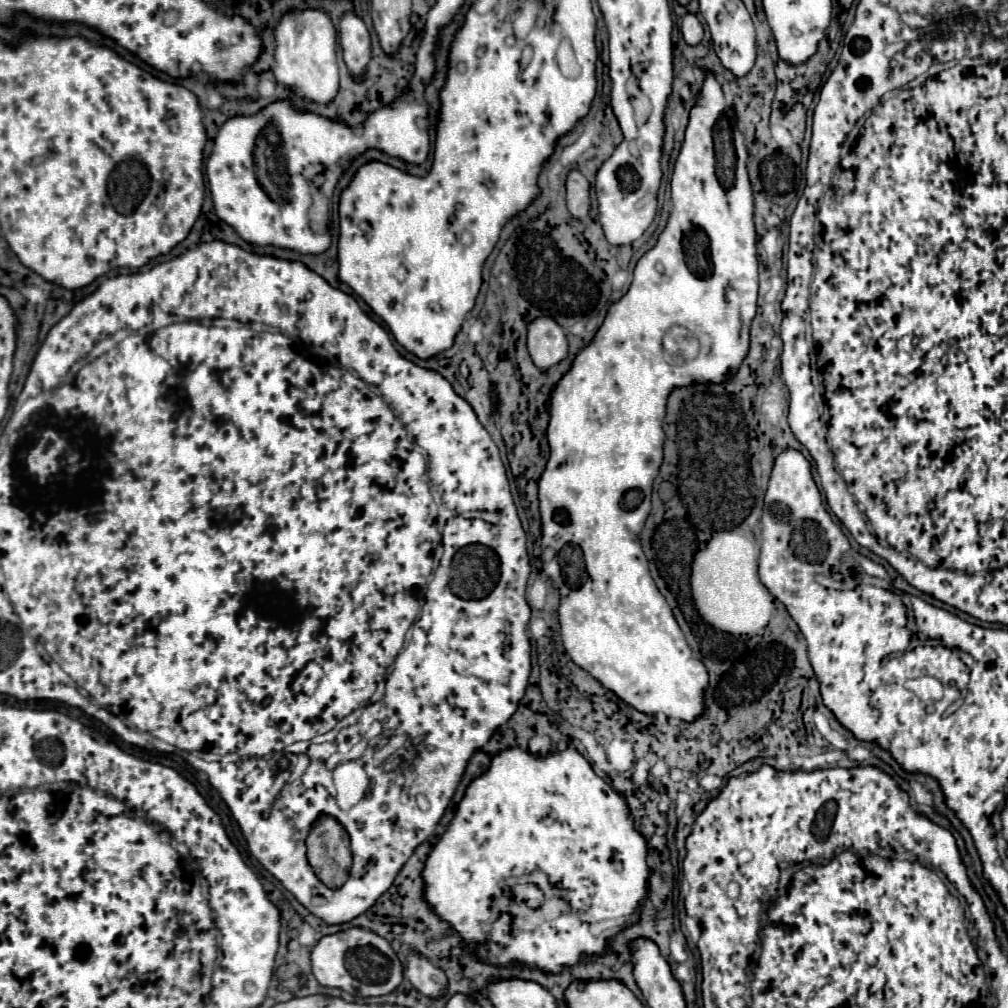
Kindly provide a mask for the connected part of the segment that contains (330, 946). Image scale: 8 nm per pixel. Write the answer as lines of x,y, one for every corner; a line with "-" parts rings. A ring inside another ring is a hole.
357,926
323,936
311,950
311,966
313,976
319,980
319,984
341,988
349,994
383,996
393,992
403,982
403,968
391,944
379,934

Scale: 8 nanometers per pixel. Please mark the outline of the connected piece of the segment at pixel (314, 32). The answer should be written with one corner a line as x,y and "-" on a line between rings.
321,10
285,12
273,30
275,36
275,68
273,74
279,84
293,88
299,96
315,102
331,102
339,90
339,68
335,60
337,32
329,14

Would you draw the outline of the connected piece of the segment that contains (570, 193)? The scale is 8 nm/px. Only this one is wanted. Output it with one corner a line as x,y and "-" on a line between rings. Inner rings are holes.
571,170
567,174
567,208
569,212
579,218
585,220
589,214
589,182
585,180
585,176
579,170

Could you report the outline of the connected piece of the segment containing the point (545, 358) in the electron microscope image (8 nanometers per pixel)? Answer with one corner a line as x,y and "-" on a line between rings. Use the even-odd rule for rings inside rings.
541,316
527,326
527,348
535,366
547,370
567,356
567,336
553,318

